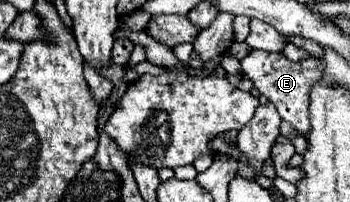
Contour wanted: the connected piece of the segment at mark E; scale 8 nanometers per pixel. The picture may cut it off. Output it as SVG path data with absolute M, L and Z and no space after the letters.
M252 51L246 59L242 59L242 71L254 83L254 87L260 89L260 93L266 95L276 105L282 119L288 121L298 133L306 133L310 129L308 93L310 87L322 77L322 63L316 57L310 57L302 63L292 63L280 53Z

